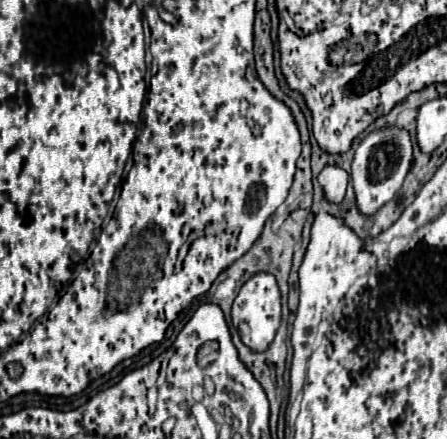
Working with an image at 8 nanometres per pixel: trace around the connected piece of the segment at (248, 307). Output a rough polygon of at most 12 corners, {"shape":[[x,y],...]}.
{"shape":[[275,276],[249,278],[231,322],[243,344],[265,352],[281,326]]}

